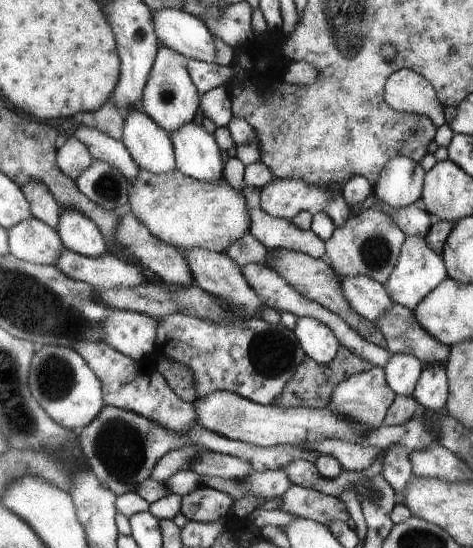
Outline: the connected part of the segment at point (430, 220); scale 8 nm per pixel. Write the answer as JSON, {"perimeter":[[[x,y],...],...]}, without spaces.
{"perimeter":[[[377,200],[376,207],[382,207],[393,219],[397,221],[398,227],[409,237],[425,237],[429,234],[433,225],[439,220],[436,215],[432,215],[420,203],[412,203],[408,207],[390,207],[386,203]]]}

